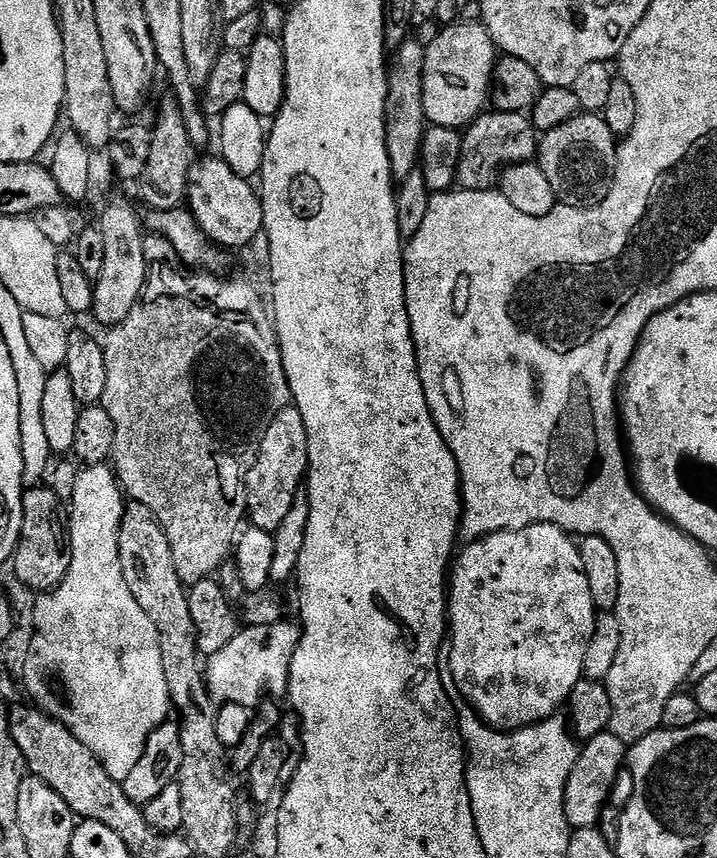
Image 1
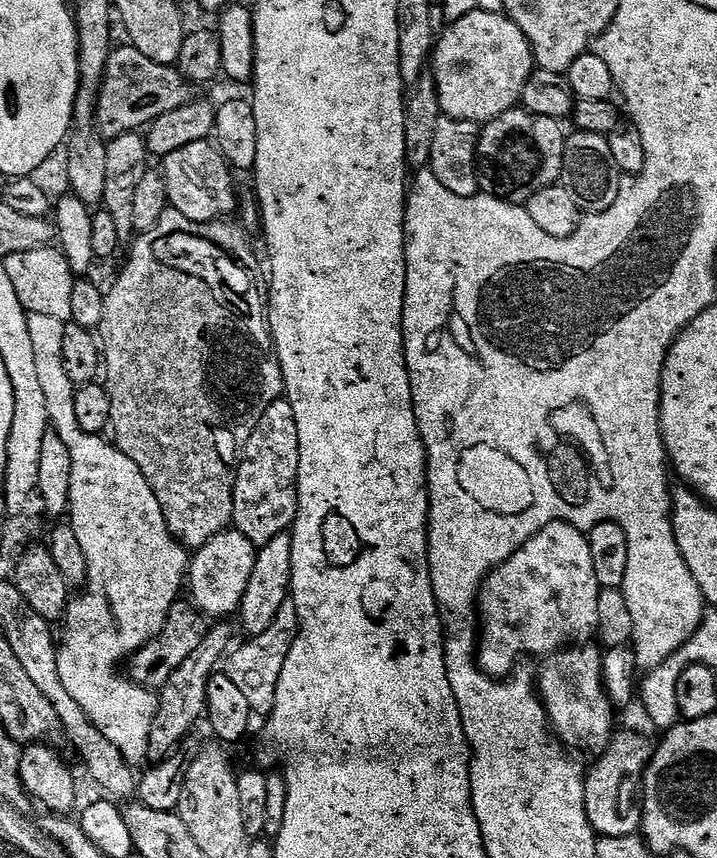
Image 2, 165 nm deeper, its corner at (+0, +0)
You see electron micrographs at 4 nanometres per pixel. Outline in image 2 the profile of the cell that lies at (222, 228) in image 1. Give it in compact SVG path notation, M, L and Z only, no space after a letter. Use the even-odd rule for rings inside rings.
M208 140L193 142L162 160L162 175L171 211L190 223L210 223L231 217L238 208L236 184L232 181L233 169L229 168L215 143Z

